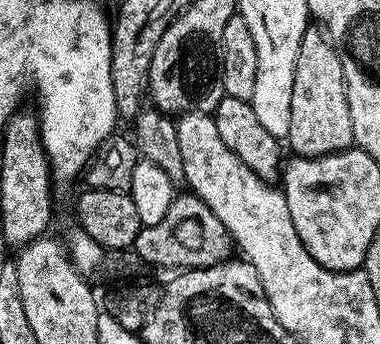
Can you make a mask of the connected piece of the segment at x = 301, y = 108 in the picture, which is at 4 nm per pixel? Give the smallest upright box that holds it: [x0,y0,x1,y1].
[287,24,354,158]

